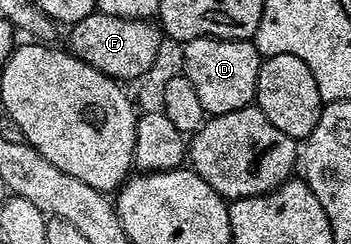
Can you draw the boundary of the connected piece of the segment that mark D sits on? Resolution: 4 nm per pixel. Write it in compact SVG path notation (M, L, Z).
M200 38L184 43L184 75L189 78L206 115L235 112L257 97L257 81L263 56L252 41L232 42L222 38Z

